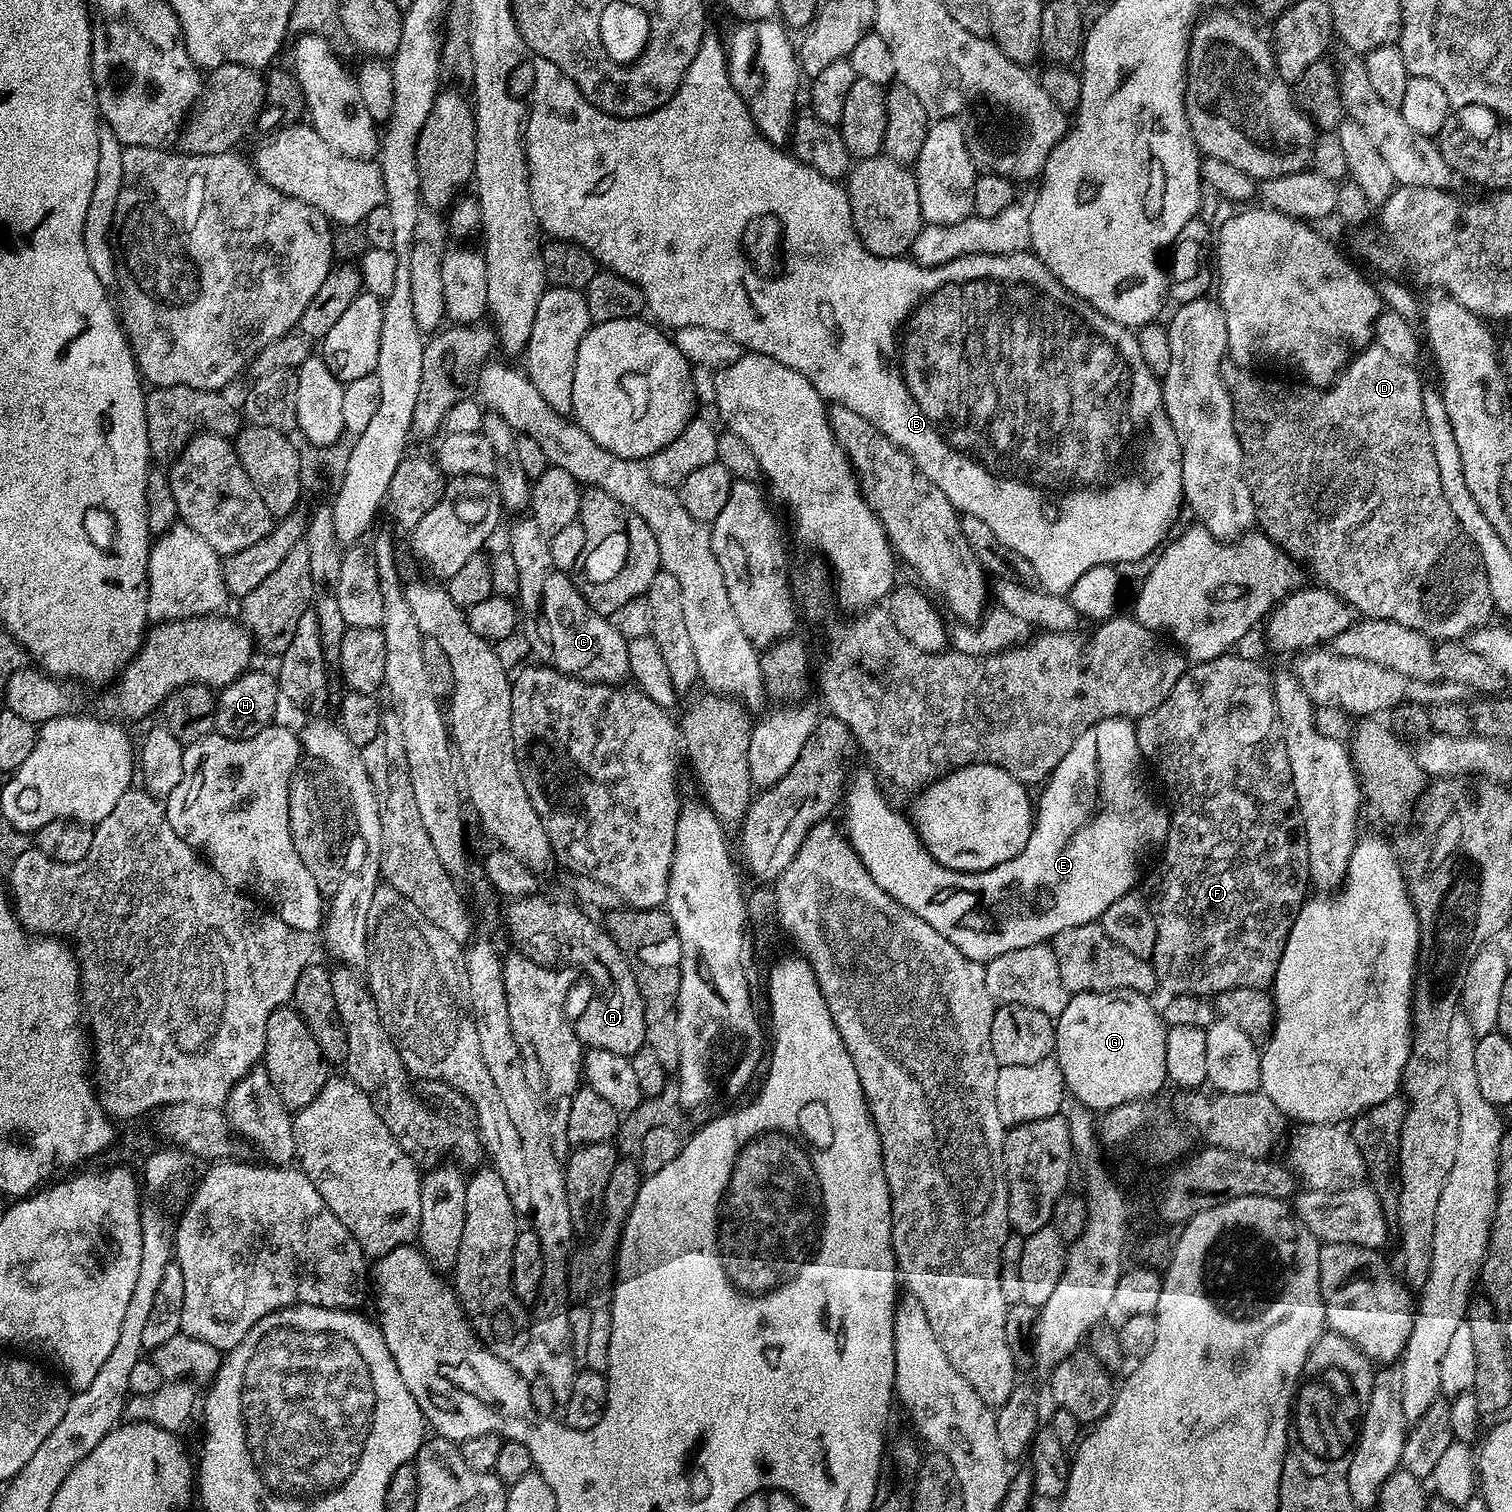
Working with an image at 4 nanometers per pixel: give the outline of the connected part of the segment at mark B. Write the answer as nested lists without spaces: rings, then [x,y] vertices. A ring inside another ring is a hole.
[[[712,34],[705,35],[698,54],[694,54],[694,62],[690,62],[678,90],[670,98],[670,102],[666,102],[661,108],[650,114],[635,116],[629,120],[619,119],[606,114],[601,108],[595,108],[580,93],[573,80],[566,78],[566,74],[562,74],[562,70],[558,70],[558,66],[547,62],[541,63],[539,66],[541,67],[540,89],[537,90],[536,101],[530,104],[530,111],[526,116],[526,147],[528,150],[530,198],[540,227],[549,237],[557,240],[568,240],[571,244],[582,246],[607,271],[617,272],[622,278],[637,284],[640,287],[640,293],[644,295],[647,311],[649,313],[652,311],[657,316],[655,319],[665,329],[675,330],[686,326],[706,326],[706,330],[718,330],[739,342],[741,349],[752,354],[768,356],[772,360],[782,362],[782,366],[790,366],[790,370],[798,370],[798,374],[805,376],[815,386],[816,392],[824,397],[825,401],[846,406],[846,410],[854,410],[854,414],[862,414],[862,418],[866,418],[866,422],[873,424],[883,436],[890,438],[890,442],[897,444],[916,463],[918,471],[934,486],[938,486],[938,490],[942,490],[942,494],[946,494],[946,498],[950,498],[950,502],[956,507],[957,512],[964,516],[982,518],[982,522],[986,522],[986,526],[990,526],[990,530],[994,530],[997,545],[1003,546],[1007,551],[1017,552],[1022,558],[1026,558],[1030,562],[1030,566],[1034,566],[1034,574],[1039,587],[1050,594],[1068,596],[1074,582],[1078,582],[1078,578],[1082,578],[1082,574],[1086,574],[1086,570],[1103,564],[1113,566],[1132,564],[1135,560],[1142,559],[1143,556],[1149,555],[1148,557],[1151,557],[1165,543],[1166,537],[1169,535],[1169,533],[1167,534],[1168,527],[1175,522],[1176,515],[1179,514],[1180,508],[1182,509],[1184,491],[1182,490],[1182,454],[1178,446],[1178,438],[1174,434],[1174,426],[1170,426],[1168,415],[1164,409],[1161,381],[1152,373],[1150,366],[1146,366],[1146,362],[1134,359],[1138,353],[1135,331],[1131,328],[1123,328],[1118,322],[1106,318],[1101,312],[1090,307],[1085,300],[1080,300],[1073,292],[1066,290],[1066,286],[1062,286],[1062,282],[1058,282],[1056,275],[1035,254],[1026,251],[1015,252],[1009,256],[987,256],[986,254],[959,256],[950,262],[938,265],[936,268],[923,268],[921,264],[916,263],[911,258],[882,258],[870,254],[870,250],[866,250],[862,246],[862,242],[856,237],[856,227],[852,221],[847,187],[843,183],[818,174],[818,170],[806,166],[801,160],[797,160],[795,156],[781,150],[777,145],[770,144],[768,139],[756,128],[756,124],[752,121],[752,116],[748,112],[748,107],[744,105],[738,90],[734,90],[734,86],[728,77],[728,54],[721,37],[719,40],[718,37],[712,36]]]

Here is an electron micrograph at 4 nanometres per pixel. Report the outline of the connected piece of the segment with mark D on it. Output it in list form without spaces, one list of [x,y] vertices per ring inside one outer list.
[[[1369,346],[1364,351],[1357,352],[1327,388],[1287,388],[1276,380],[1259,380],[1248,373],[1251,371],[1247,367],[1231,362],[1225,362],[1220,367],[1220,377],[1228,387],[1232,399],[1234,430],[1244,455],[1244,480],[1250,486],[1250,494],[1256,507],[1256,519],[1259,527],[1264,527],[1261,528],[1263,535],[1276,541],[1293,561],[1301,565],[1308,564],[1313,578],[1316,579],[1313,581],[1319,587],[1329,588],[1361,617],[1396,622],[1410,630],[1418,630],[1433,642],[1463,641],[1468,633],[1485,627],[1490,620],[1488,615],[1493,615],[1490,586],[1486,582],[1482,558],[1476,553],[1474,545],[1465,538],[1454,514],[1450,514],[1450,506],[1446,506],[1442,482],[1438,479],[1438,462],[1434,462],[1434,450],[1430,446],[1430,434],[1426,418],[1422,414],[1422,394],[1425,387],[1420,384],[1420,378],[1413,368],[1411,363],[1404,364],[1398,358],[1390,358],[1390,354],[1386,354],[1386,350],[1380,347]]]

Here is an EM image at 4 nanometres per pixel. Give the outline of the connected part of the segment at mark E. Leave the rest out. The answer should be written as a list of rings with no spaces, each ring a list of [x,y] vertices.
[[[1115,716],[1114,718],[1110,718],[1109,720],[1100,720],[1094,726],[1090,726],[1086,729],[1083,734],[1078,737],[1078,739],[1074,742],[1074,746],[1070,746],[1070,751],[1066,754],[1066,758],[1062,758],[1062,762],[1058,762],[1058,766],[1052,771],[1051,776],[1048,777],[1046,783],[1043,785],[1042,791],[1044,793],[1041,794],[1040,800],[1038,796],[1038,803],[1034,808],[1034,819],[1032,821],[1032,833],[1030,834],[1030,838],[1026,842],[1026,846],[1017,854],[1017,856],[1012,859],[1010,862],[1002,862],[998,866],[994,866],[990,870],[986,870],[985,872],[955,872],[954,870],[950,870],[949,868],[944,868],[936,859],[934,859],[928,851],[924,849],[924,844],[920,840],[920,835],[916,833],[916,829],[913,828],[911,819],[907,815],[904,816],[900,812],[895,812],[894,809],[891,808],[890,805],[884,801],[884,796],[880,793],[880,788],[876,785],[877,777],[873,775],[871,771],[868,772],[860,772],[851,777],[847,781],[846,791],[842,797],[842,804],[844,808],[844,824],[848,827],[848,832],[846,831],[846,839],[849,844],[851,844],[852,849],[856,851],[858,854],[858,858],[862,863],[864,863],[864,869],[870,874],[870,878],[875,882],[879,888],[884,891],[889,898],[892,900],[896,900],[900,905],[907,911],[913,912],[918,918],[922,918],[922,922],[926,922],[930,926],[934,928],[938,932],[938,934],[942,934],[942,938],[946,938],[963,956],[966,958],[970,958],[971,960],[978,960],[981,962],[987,962],[989,960],[993,960],[994,958],[998,958],[998,954],[1010,954],[1010,950],[1022,950],[1022,946],[1034,946],[1035,944],[1042,944],[1045,942],[1051,942],[1055,940],[1057,934],[1059,934],[1062,930],[1066,930],[1067,928],[1073,928],[1074,926],[1082,926],[1083,924],[1090,924],[1096,921],[1099,921],[1100,915],[1103,914],[1106,910],[1110,910],[1110,905],[1114,902],[1118,902],[1118,898],[1122,898],[1122,894],[1126,894],[1127,892],[1133,891],[1137,887],[1136,885],[1136,875],[1140,872],[1140,859],[1143,858],[1144,855],[1147,854],[1148,851],[1151,850],[1152,847],[1163,845],[1164,841],[1168,838],[1168,822],[1170,819],[1170,812],[1167,807],[1159,808],[1158,805],[1155,804],[1154,801],[1148,797],[1148,792],[1144,789],[1144,784],[1140,781],[1140,764],[1142,765],[1142,757],[1140,754],[1140,747],[1138,746],[1138,742],[1136,741],[1136,726],[1135,723],[1131,719],[1121,718]]]

